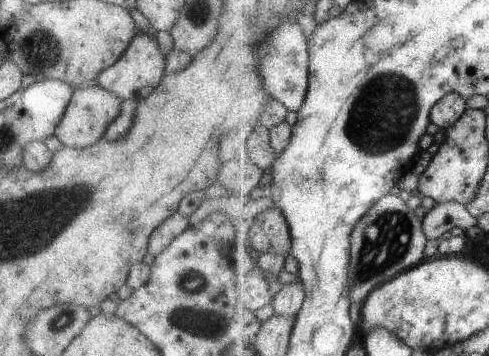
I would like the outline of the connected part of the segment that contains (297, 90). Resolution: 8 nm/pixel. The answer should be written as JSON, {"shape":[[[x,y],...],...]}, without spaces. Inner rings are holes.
{"shape":[[[288,21],[273,29],[271,35],[265,38],[264,63],[259,66],[259,74],[263,79],[267,92],[289,111],[300,111],[309,92],[310,83],[310,52],[309,40],[306,40],[304,30],[298,23]]]}

